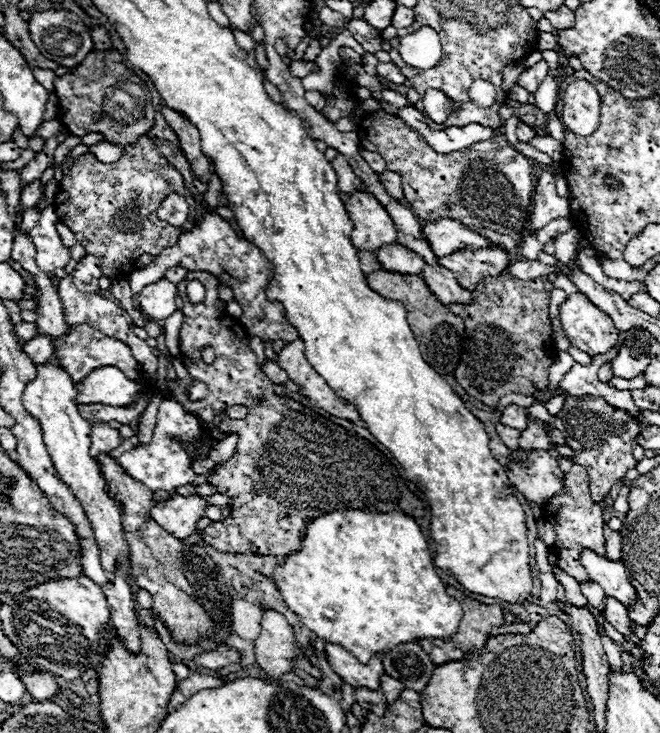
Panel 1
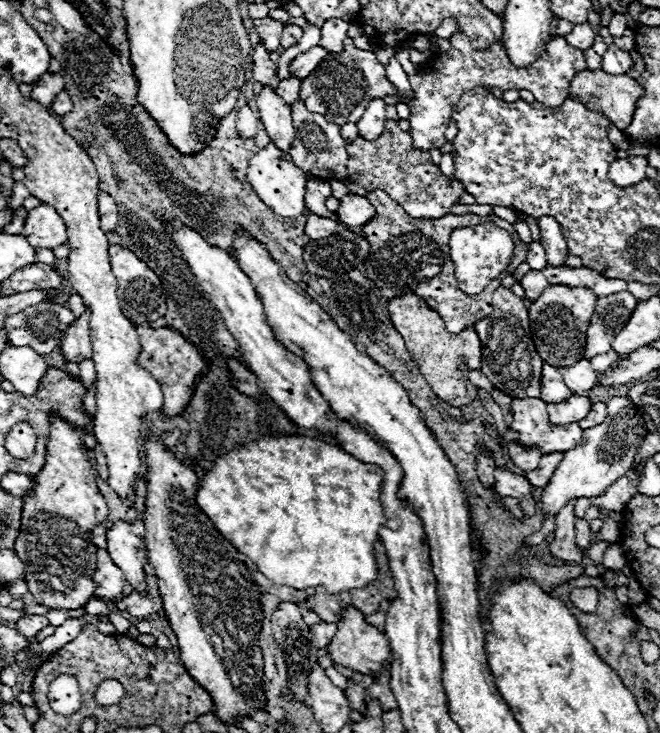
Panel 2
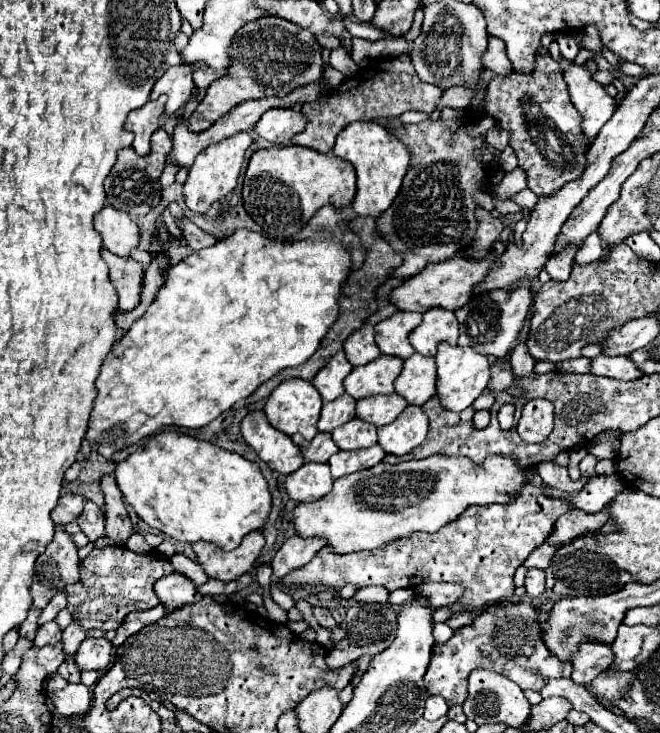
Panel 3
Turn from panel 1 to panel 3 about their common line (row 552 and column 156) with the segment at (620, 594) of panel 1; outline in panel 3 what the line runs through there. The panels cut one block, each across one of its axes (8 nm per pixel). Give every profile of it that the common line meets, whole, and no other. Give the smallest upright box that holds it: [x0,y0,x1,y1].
[154,572,202,616]

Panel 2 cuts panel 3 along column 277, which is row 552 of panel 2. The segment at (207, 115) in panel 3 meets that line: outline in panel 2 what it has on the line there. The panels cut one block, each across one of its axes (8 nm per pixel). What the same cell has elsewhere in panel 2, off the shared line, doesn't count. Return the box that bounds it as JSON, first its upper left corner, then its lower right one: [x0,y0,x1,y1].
[14,416,108,610]

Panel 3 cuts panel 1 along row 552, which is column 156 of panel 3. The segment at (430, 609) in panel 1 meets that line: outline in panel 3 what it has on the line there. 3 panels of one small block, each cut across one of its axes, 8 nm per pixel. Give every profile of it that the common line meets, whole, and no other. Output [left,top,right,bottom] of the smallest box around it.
[86,230,350,460]

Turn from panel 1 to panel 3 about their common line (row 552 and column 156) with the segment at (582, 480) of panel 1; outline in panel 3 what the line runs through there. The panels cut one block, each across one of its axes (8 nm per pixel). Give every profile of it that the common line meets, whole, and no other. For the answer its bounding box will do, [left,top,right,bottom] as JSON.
[66,546,172,630]

